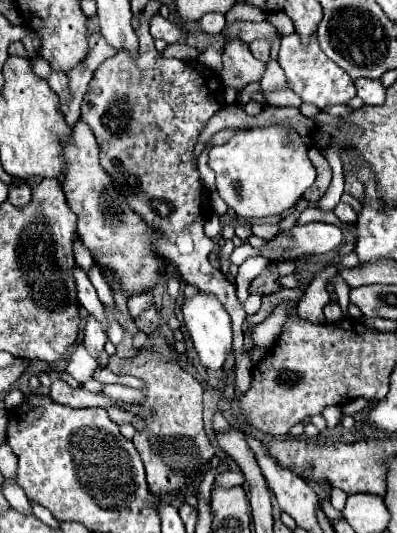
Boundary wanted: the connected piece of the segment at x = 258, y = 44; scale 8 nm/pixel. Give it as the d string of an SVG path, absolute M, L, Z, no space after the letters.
M256 39L250 43L250 51L256 59L268 61L270 59L270 41L268 39Z

